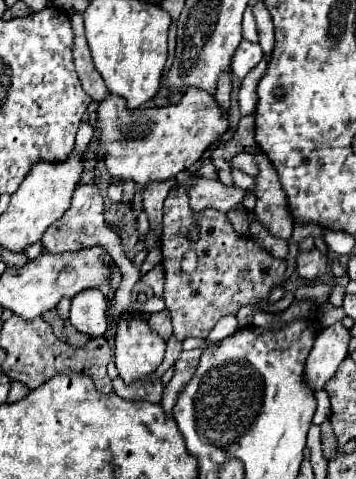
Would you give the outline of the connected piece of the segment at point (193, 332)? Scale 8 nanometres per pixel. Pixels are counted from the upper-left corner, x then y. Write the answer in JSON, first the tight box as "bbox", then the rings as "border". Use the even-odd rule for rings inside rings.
{"bbox":[162,177,286,341],"border":[[[192,177],[186,183],[178,183],[178,191],[170,191],[170,195],[166,197],[164,203],[164,217],[162,217],[162,267],[164,267],[164,275],[166,275],[166,283],[164,283],[164,301],[166,301],[166,309],[172,315],[172,325],[174,325],[174,337],[178,341],[184,341],[188,337],[200,337],[206,339],[208,333],[212,331],[212,327],[218,323],[218,319],[222,319],[228,313],[236,313],[238,307],[242,305],[254,305],[256,301],[268,301],[270,289],[278,283],[282,283],[284,279],[284,271],[286,271],[286,261],[284,259],[276,259],[272,257],[264,247],[260,247],[254,241],[246,241],[244,237],[240,237],[226,213],[216,211],[216,209],[204,209],[200,213],[192,213],[188,207],[188,189],[190,185],[196,185],[200,177]],[[198,221],[200,223],[200,239],[198,241],[188,241],[186,233],[190,229],[190,225]],[[188,251],[194,251],[198,255],[198,267],[194,269],[194,273],[184,273],[182,271],[182,259]]]}

